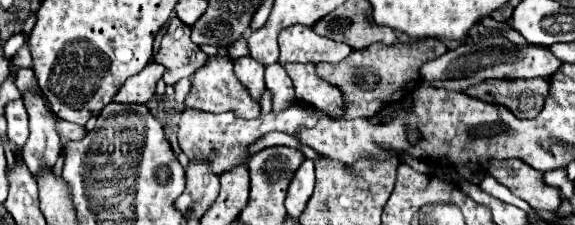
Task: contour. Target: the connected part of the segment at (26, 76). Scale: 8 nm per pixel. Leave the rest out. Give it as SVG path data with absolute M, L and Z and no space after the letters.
M26 68L26 70L18 70L16 84L18 84L20 92L24 92L24 90L26 90L26 88L30 88L30 86L36 86L36 80L34 80L32 70L30 70L30 68Z

